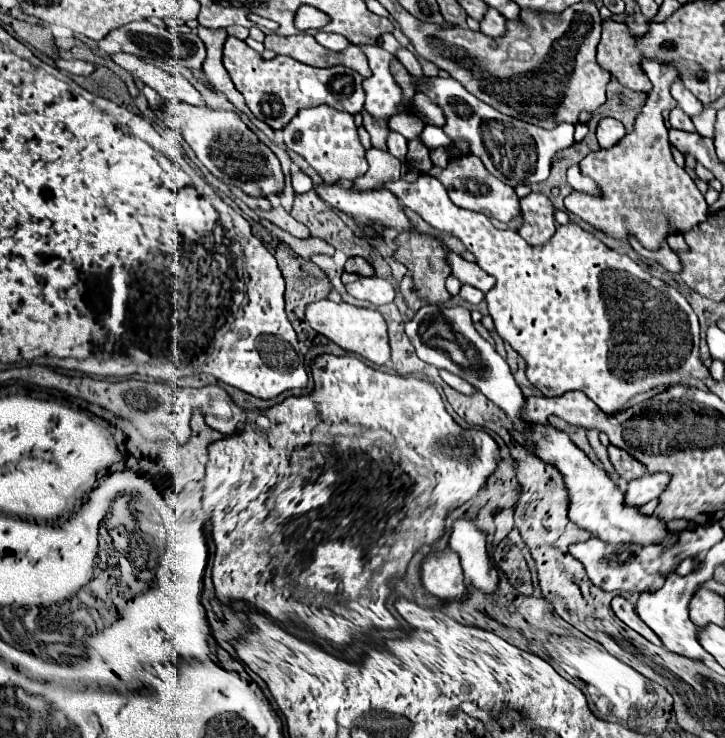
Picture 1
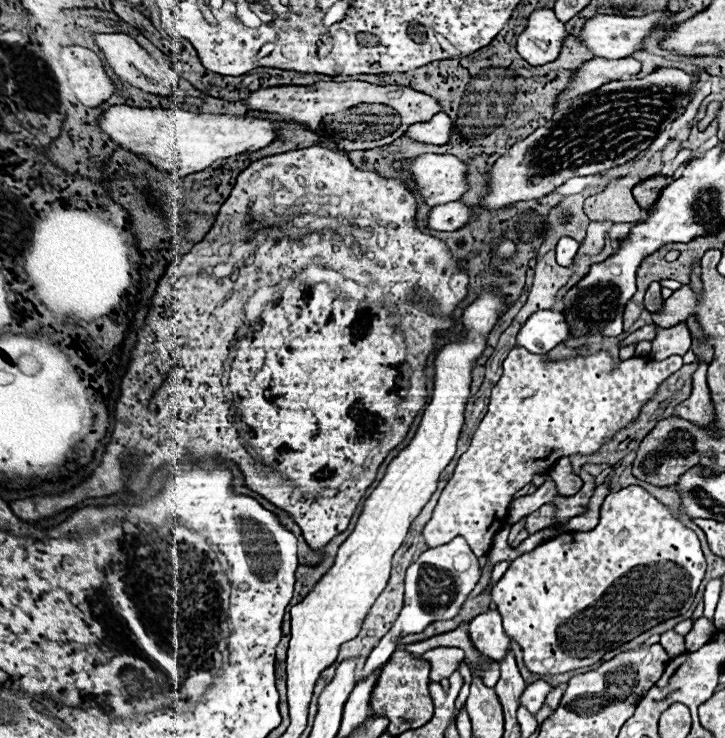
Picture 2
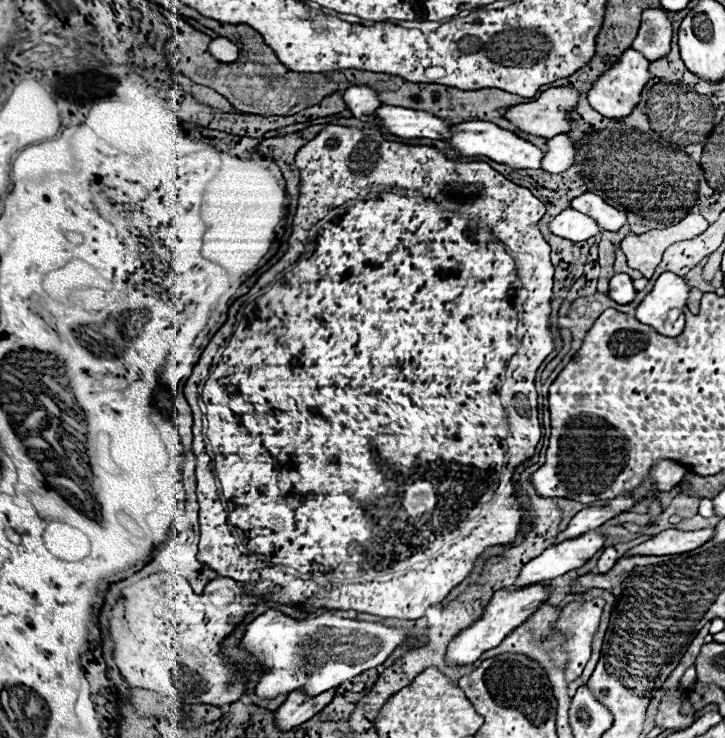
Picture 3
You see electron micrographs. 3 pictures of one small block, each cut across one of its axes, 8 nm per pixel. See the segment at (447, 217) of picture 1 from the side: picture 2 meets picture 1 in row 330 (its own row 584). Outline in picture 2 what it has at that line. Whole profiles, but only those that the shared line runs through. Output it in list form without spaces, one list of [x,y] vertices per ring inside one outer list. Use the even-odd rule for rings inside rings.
[[[628,486],[628,488],[622,488],[620,492],[608,494],[608,498],[602,504],[600,524],[594,530],[590,530],[590,532],[574,532],[574,534],[568,534],[568,532],[566,534],[558,534],[556,538],[550,538],[548,542],[536,546],[534,550],[518,556],[510,564],[510,568],[506,570],[506,574],[502,576],[502,580],[492,588],[492,600],[494,600],[498,612],[502,616],[504,632],[522,646],[526,668],[532,674],[536,674],[536,676],[552,676],[552,674],[564,674],[564,672],[570,672],[570,670],[576,670],[576,668],[592,666],[606,652],[616,650],[620,644],[630,642],[632,638],[636,638],[638,634],[650,630],[656,624],[662,624],[662,622],[666,622],[670,618],[676,618],[676,616],[684,614],[690,608],[690,604],[692,604],[692,600],[694,600],[694,596],[698,592],[698,586],[700,586],[700,582],[704,578],[704,570],[706,570],[706,560],[704,560],[704,554],[702,554],[700,540],[698,540],[696,532],[690,530],[690,528],[686,528],[674,516],[674,512],[670,512],[668,506],[660,504],[646,490],[642,490],[640,486]]]

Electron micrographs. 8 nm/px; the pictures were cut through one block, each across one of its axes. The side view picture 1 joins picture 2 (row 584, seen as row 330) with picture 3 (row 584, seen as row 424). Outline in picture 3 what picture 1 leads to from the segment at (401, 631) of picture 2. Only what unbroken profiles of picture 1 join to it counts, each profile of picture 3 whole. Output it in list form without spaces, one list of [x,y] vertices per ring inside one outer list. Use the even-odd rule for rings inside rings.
[[[588,530],[580,534],[578,538],[564,540],[556,546],[550,546],[548,550],[544,550],[540,556],[530,560],[522,568],[514,584],[528,586],[528,584],[544,582],[544,580],[554,580],[570,570],[576,570],[582,564],[586,564],[598,550],[604,548],[604,540],[606,540],[604,532]]]

